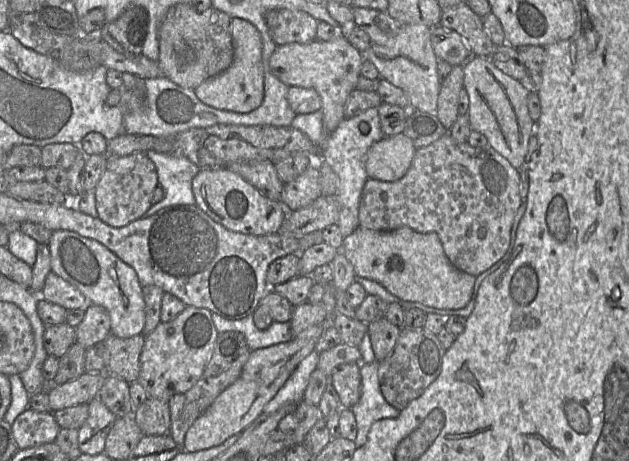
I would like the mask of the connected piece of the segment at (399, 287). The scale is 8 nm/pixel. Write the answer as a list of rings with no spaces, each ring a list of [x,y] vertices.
[[[359,226],[345,237],[341,250],[357,277],[382,285],[405,301],[420,302],[440,309],[461,309],[474,296],[476,276],[457,269],[445,254],[439,236],[404,226],[392,231],[375,231]]]

